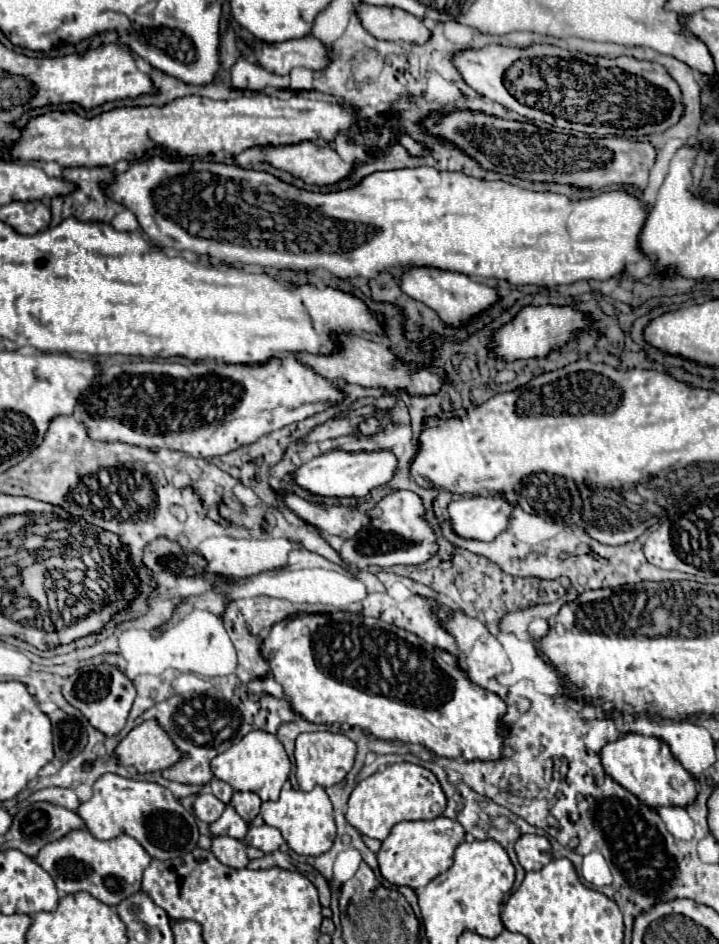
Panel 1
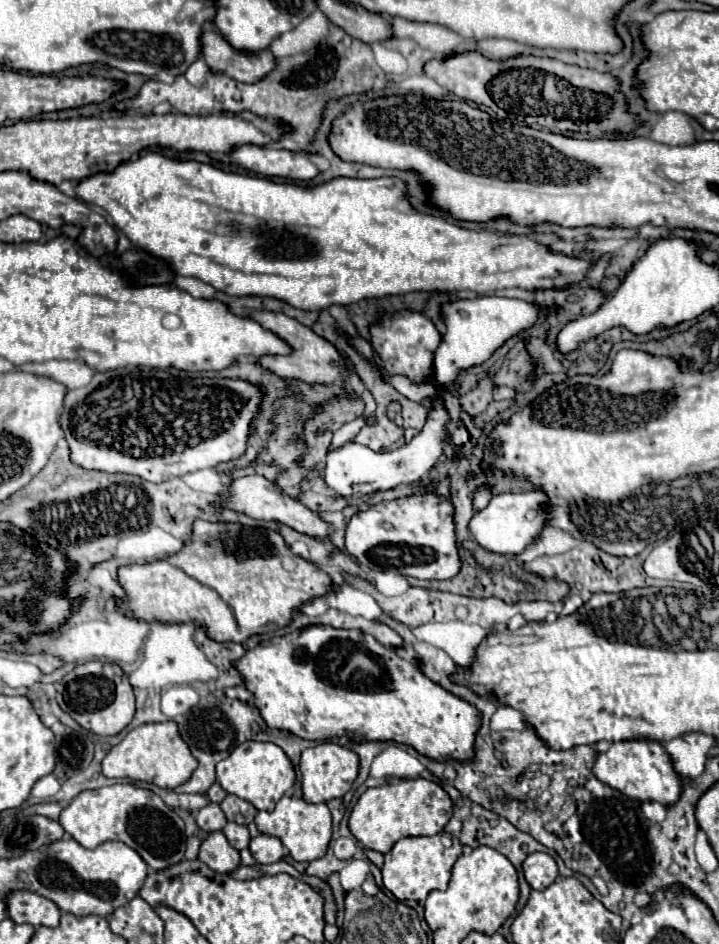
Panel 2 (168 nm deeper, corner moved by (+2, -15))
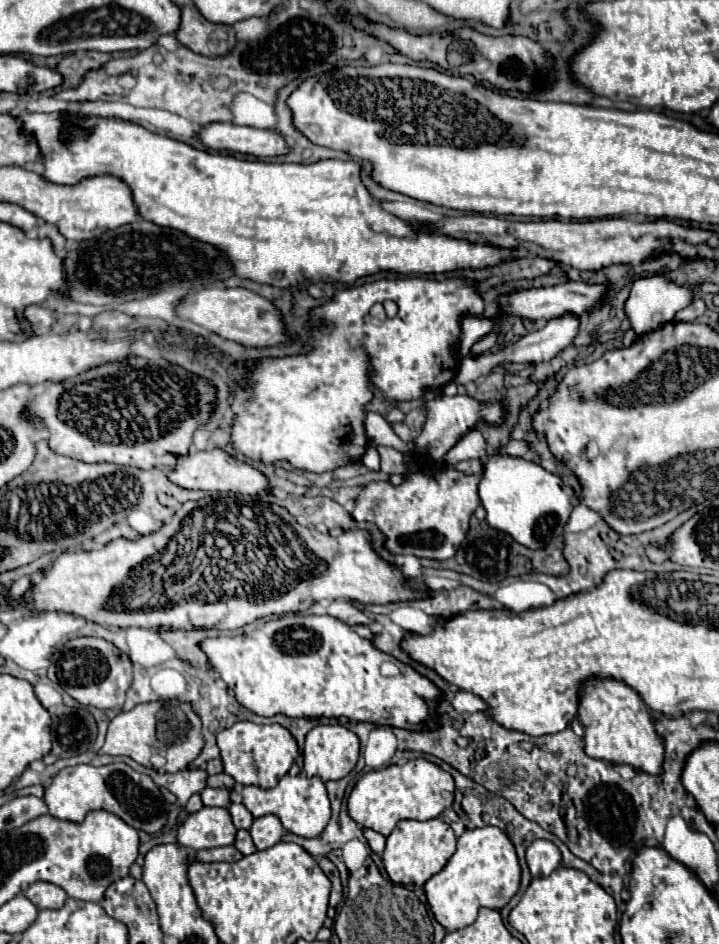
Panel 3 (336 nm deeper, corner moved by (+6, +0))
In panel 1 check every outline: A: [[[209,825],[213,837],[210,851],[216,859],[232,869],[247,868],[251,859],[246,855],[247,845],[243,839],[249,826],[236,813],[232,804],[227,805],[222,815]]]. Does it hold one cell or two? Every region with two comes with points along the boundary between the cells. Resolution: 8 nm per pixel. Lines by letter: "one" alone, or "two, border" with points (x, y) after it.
A: two, border (213, 837), (224, 835), (242, 840)

